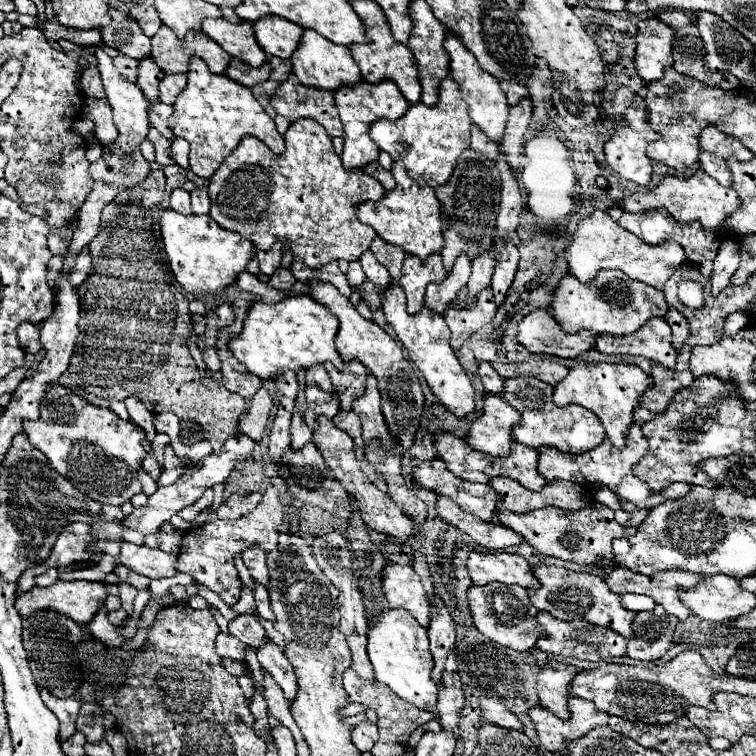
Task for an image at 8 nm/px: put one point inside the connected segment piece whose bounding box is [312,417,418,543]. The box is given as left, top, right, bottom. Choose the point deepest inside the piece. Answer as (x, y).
(377, 509)

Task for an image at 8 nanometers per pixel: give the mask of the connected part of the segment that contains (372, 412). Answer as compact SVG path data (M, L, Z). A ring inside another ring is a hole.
M366 373L366 389L360 397L352 401L352 411L362 419L362 437L364 439L380 437L384 449L390 449L388 425L384 421L380 407L380 391L376 377L372 377L372 373Z

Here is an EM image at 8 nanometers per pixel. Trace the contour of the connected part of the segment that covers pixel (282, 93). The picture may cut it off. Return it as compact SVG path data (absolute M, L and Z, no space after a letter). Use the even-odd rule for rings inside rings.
M290 73L288 79L278 85L274 95L270 97L270 105L288 121L296 121L298 117L312 117L324 125L330 137L344 135L334 105L334 93L328 89L302 85L294 73Z

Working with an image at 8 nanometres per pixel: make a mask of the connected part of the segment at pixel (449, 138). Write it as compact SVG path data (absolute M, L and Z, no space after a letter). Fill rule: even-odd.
M446 75L440 83L438 101L434 105L418 101L412 103L408 111L396 121L376 119L370 127L370 137L382 151L390 153L394 161L402 161L414 181L436 187L448 181L460 153L470 147L470 123L468 107L460 97L458 83Z

